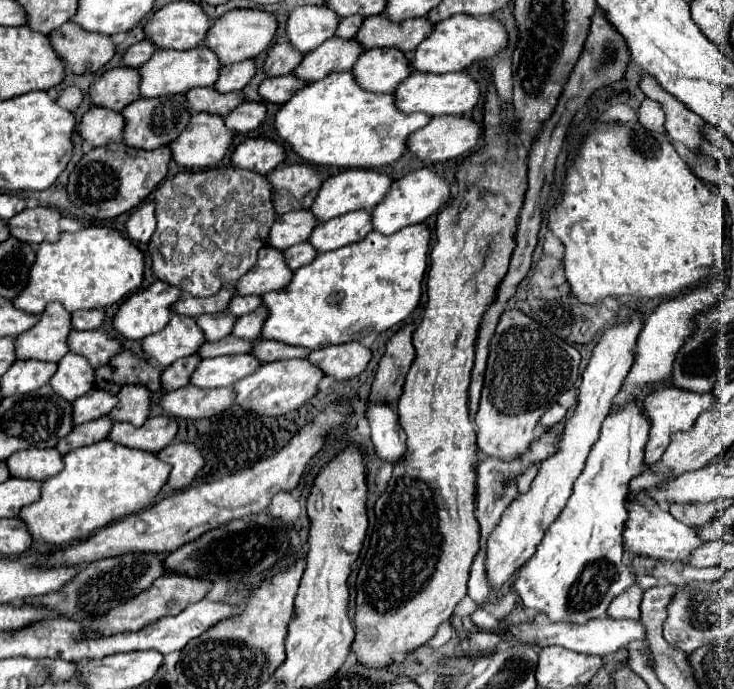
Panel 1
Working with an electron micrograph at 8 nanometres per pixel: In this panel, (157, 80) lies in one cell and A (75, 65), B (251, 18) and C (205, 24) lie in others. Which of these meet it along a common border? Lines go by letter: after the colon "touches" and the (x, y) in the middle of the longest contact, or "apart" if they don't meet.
A: apart
B: touches (214, 52)
C: touches (179, 49)

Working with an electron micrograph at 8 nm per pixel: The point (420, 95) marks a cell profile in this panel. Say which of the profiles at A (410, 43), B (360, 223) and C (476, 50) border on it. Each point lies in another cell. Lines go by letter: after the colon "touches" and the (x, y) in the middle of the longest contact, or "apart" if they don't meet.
A: apart
B: apart
C: touches (438, 73)

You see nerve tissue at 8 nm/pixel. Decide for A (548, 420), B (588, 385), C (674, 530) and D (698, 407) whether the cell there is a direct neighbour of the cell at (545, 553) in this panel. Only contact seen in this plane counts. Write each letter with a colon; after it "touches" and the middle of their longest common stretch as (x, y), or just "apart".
A: apart
B: touches (566, 501)
C: touches (623, 524)
D: touches (648, 433)

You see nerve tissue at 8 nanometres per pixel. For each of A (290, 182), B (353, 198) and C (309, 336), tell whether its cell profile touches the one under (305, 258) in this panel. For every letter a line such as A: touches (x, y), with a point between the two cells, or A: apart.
A: apart
B: apart
C: touches (308, 263)

